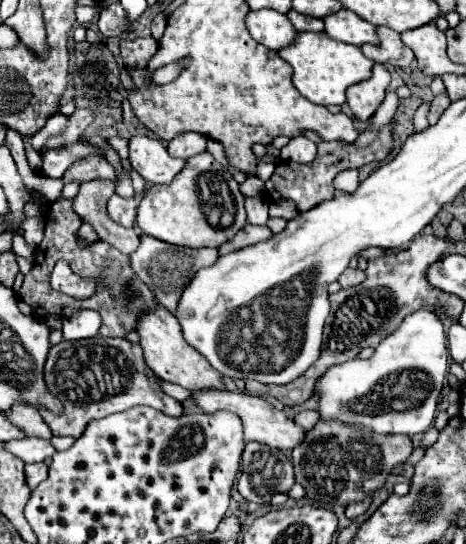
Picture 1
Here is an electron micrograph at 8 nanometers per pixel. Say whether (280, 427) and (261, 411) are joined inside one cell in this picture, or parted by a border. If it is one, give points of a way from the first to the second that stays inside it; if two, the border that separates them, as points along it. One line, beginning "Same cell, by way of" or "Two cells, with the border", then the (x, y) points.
Same cell, by way of (267, 425)

